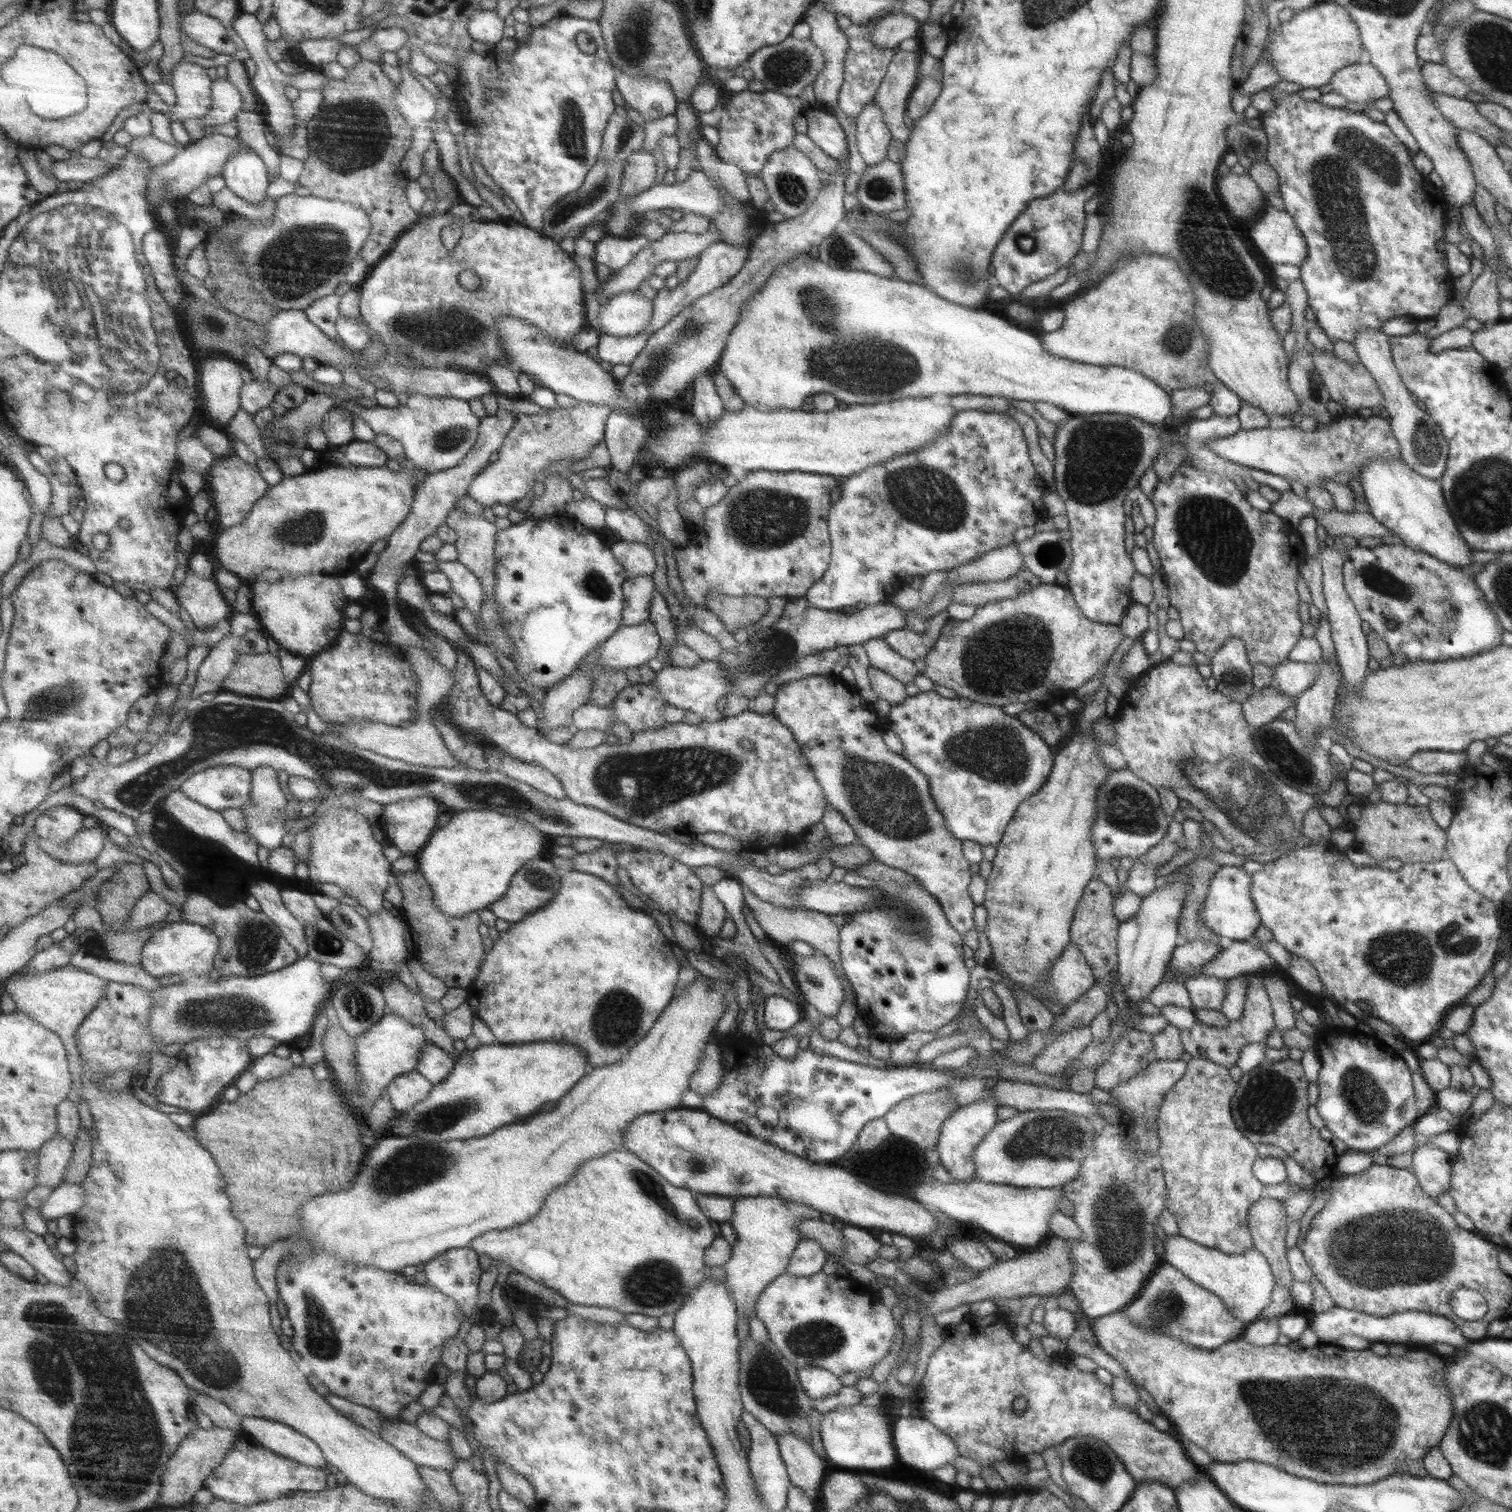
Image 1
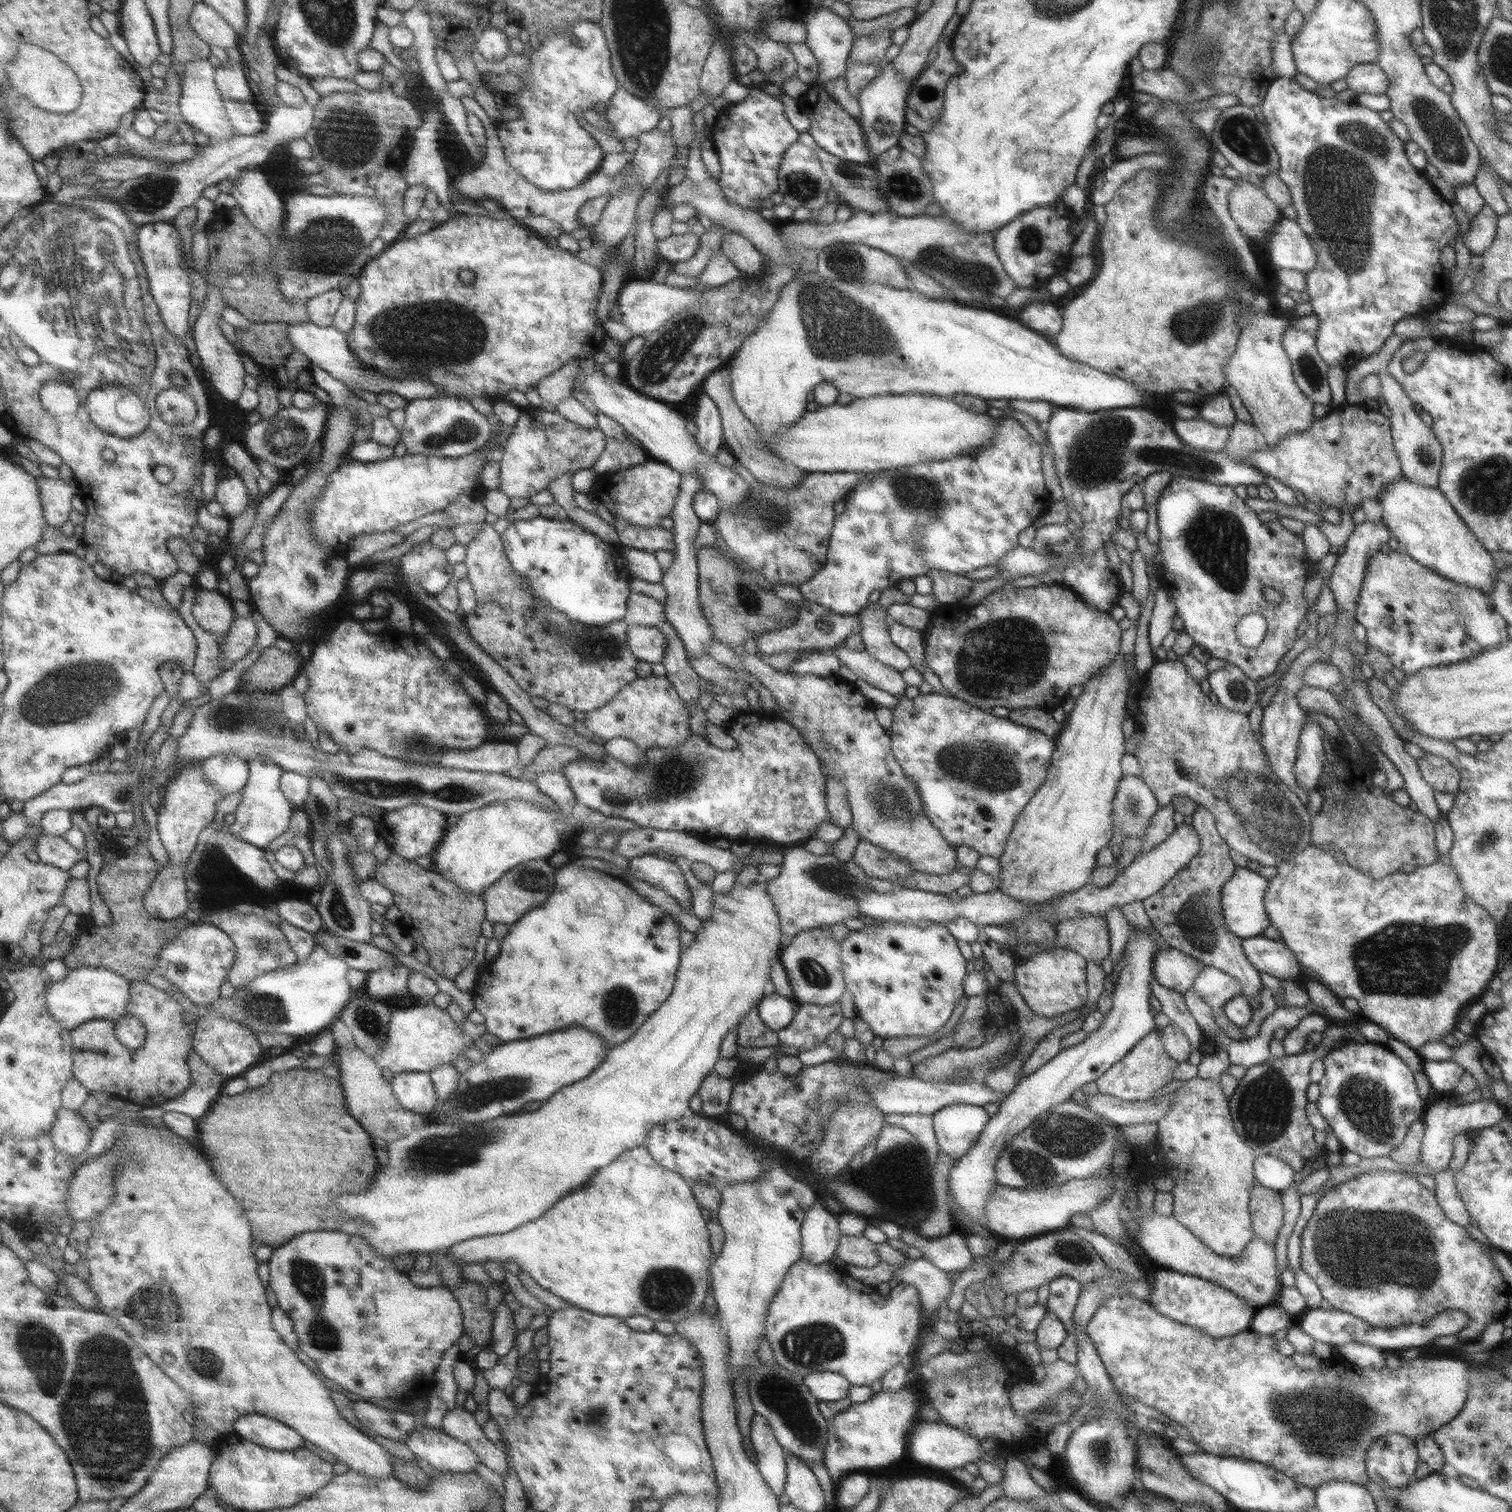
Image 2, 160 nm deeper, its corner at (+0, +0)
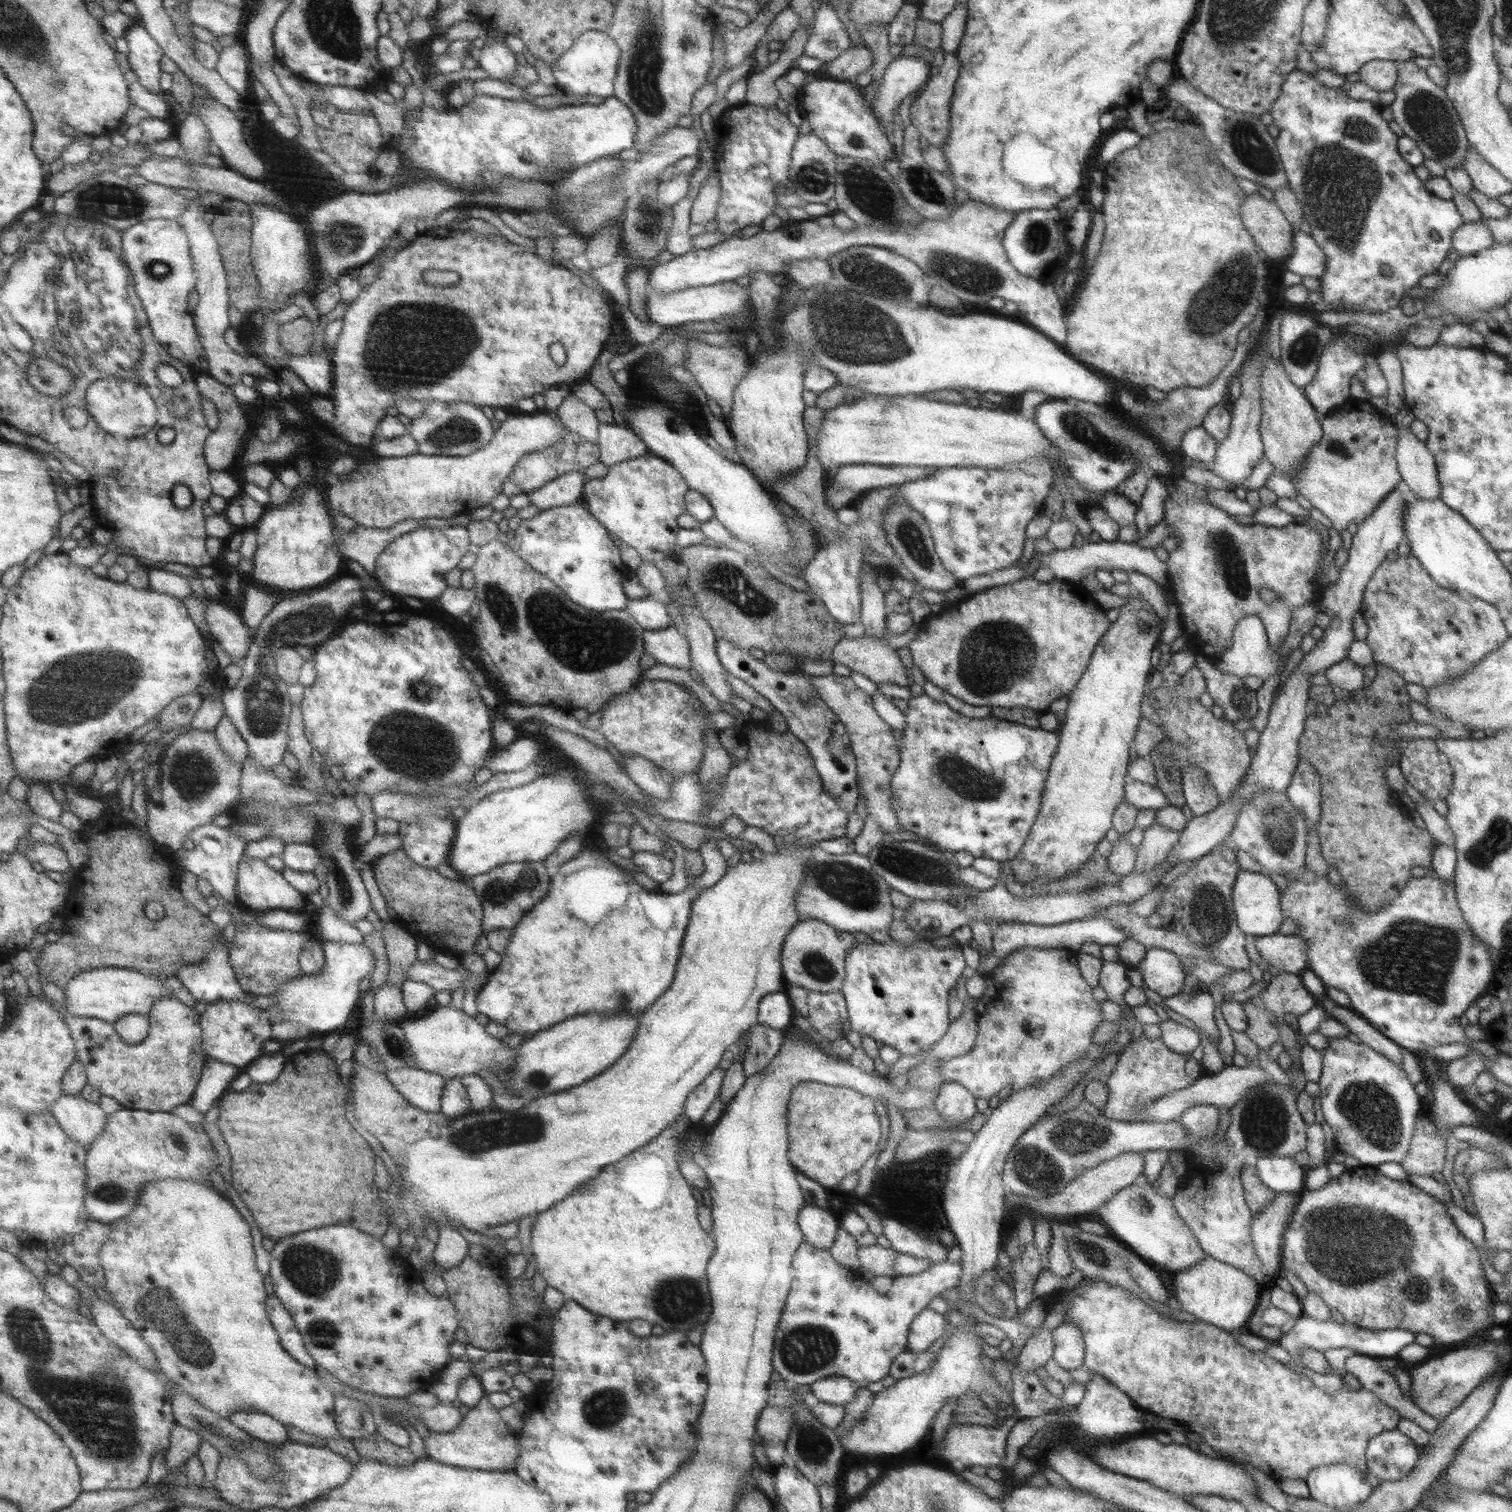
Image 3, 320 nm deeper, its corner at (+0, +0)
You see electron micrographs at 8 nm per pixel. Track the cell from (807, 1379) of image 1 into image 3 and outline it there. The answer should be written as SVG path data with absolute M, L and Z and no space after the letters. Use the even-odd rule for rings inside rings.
M833 1375L812 1383L809 1388L816 1402L845 1407L854 1401L861 1387L848 1378Z

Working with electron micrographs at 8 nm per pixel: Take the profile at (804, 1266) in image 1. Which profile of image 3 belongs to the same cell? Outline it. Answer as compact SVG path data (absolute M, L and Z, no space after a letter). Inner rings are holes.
M814 1204L804 1205L798 1215L798 1224L806 1242L819 1249L830 1249L840 1228L840 1220L829 1211Z

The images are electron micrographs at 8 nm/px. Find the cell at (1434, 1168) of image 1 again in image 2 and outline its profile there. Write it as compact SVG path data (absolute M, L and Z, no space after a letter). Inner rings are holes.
M1441 1099L1428 1103L1425 1109L1425 1135L1422 1139L1422 1164L1426 1171L1434 1176L1437 1172L1450 1168L1454 1156L1454 1139L1467 1131L1480 1130L1498 1124L1503 1118L1505 1106L1495 1099L1482 1099L1476 1103L1466 1103L1461 1099L1458 1103L1451 1103L1448 1099Z

